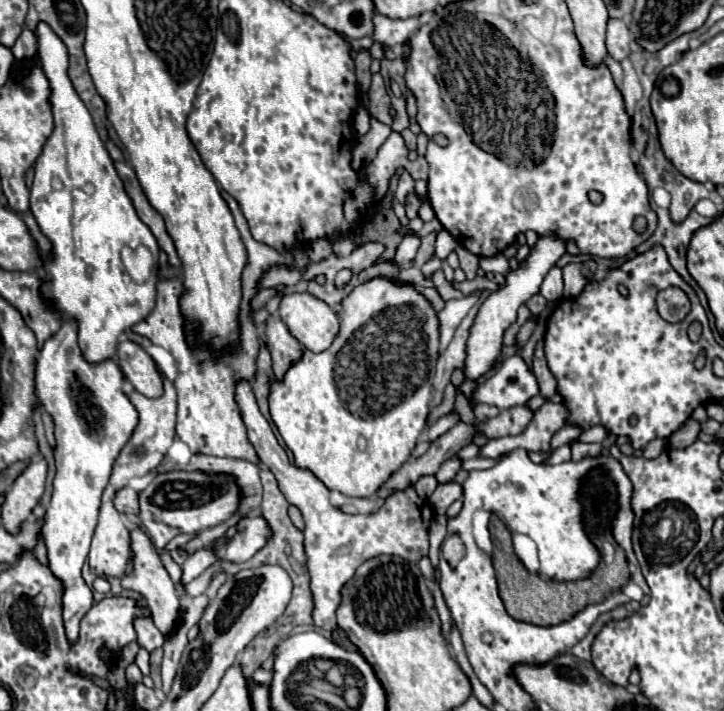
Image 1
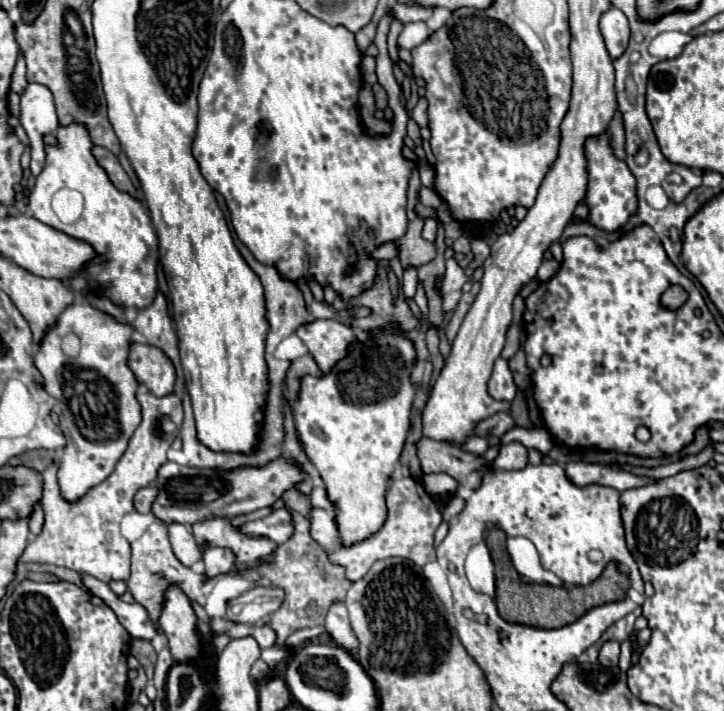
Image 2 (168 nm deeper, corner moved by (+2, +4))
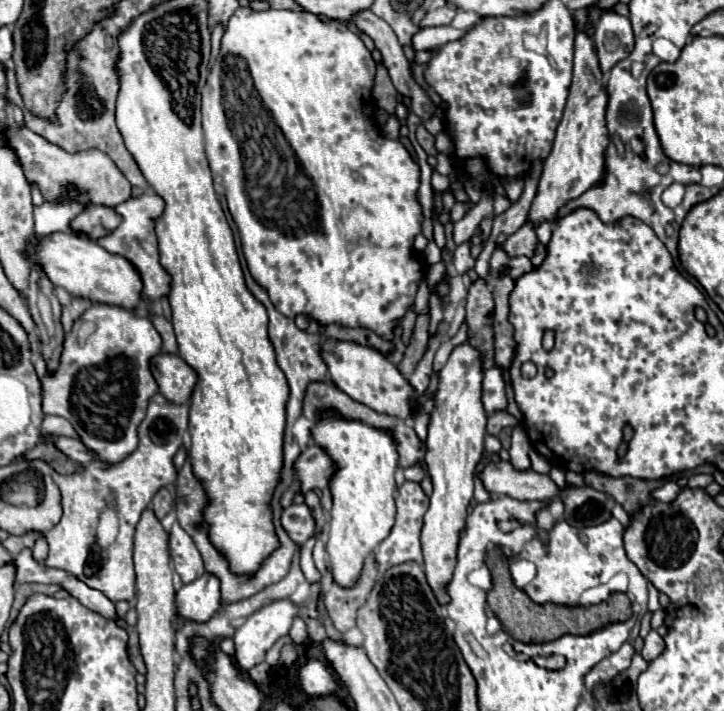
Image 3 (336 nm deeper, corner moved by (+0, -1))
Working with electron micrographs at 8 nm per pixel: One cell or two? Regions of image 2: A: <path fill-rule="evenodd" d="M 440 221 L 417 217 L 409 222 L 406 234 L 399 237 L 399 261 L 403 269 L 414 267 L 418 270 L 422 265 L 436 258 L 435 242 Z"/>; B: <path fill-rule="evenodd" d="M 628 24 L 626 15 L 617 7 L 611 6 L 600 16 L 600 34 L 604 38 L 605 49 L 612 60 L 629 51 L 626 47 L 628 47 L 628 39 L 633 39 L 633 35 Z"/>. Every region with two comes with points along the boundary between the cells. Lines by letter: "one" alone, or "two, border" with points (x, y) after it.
A: two, border (426, 219), (420, 234), (432, 244)
B: one

